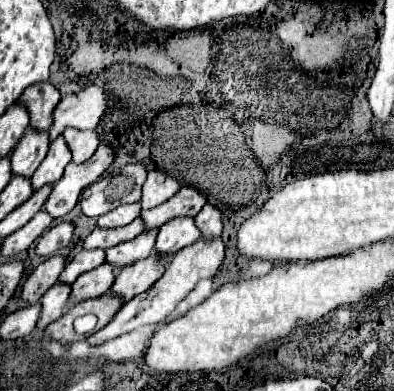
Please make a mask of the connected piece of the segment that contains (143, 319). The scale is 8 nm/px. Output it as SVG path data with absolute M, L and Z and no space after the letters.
M201 239L197 243L193 243L193 247L185 247L185 251L179 251L177 255L173 255L169 267L165 269L163 277L145 293L145 295L137 295L137 299L125 303L121 307L121 311L117 311L117 315L101 329L97 331L95 335L91 335L87 339L87 343L91 347L99 347L103 345L105 341L111 341L119 335L125 335L141 325L149 325L149 323L159 323L163 321L173 309L175 305L201 281L201 279L209 279L213 277L221 263L225 259L225 247L223 247L223 241L221 239L213 239L213 243L201 243Z

